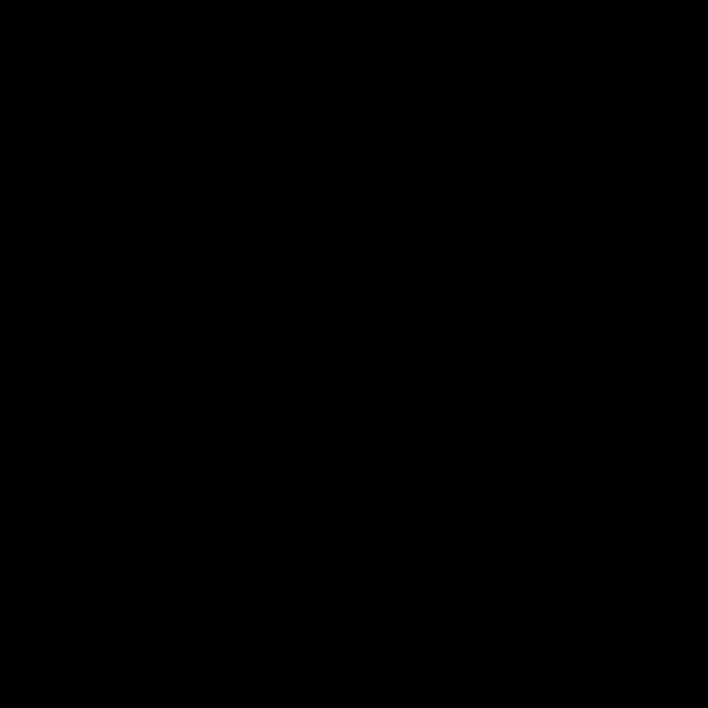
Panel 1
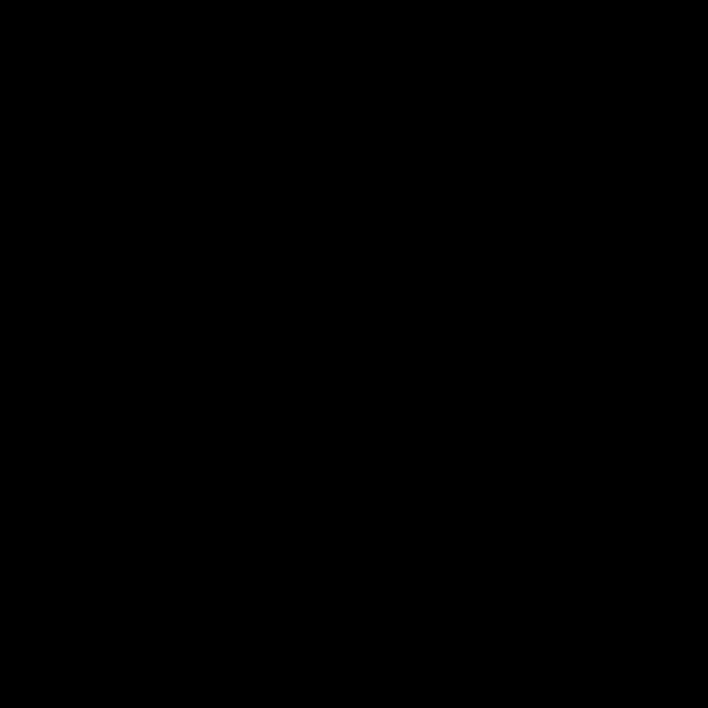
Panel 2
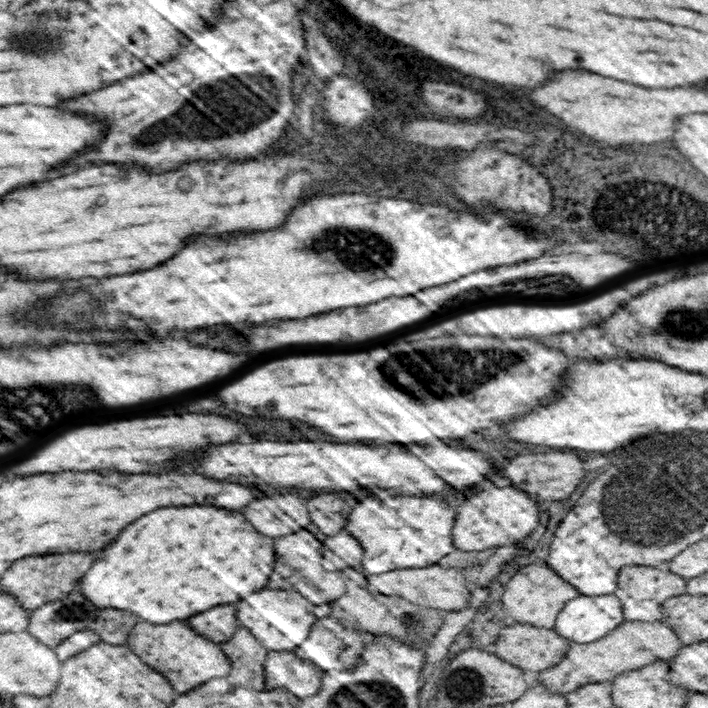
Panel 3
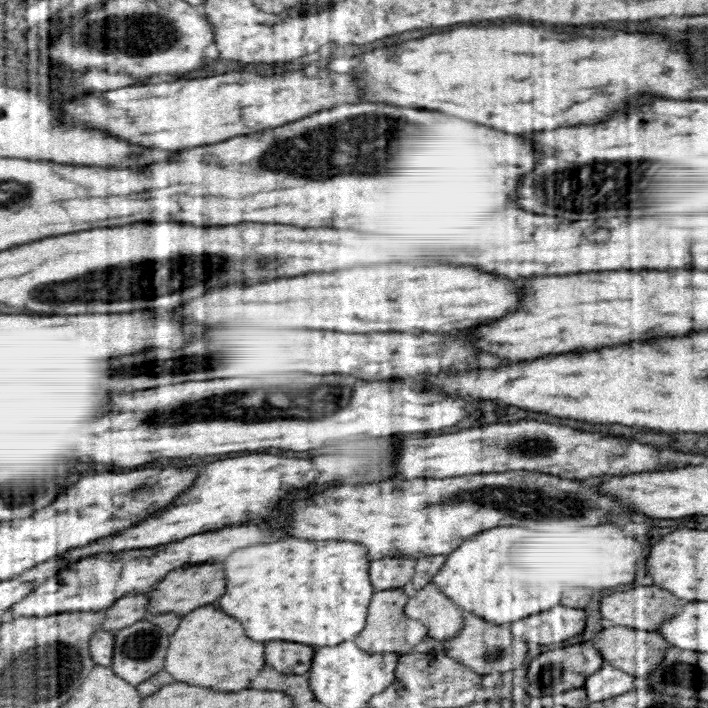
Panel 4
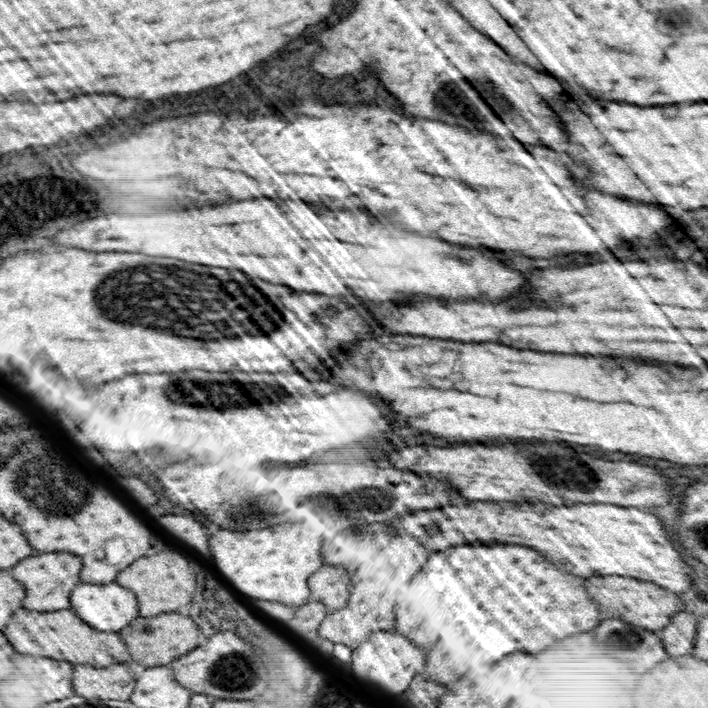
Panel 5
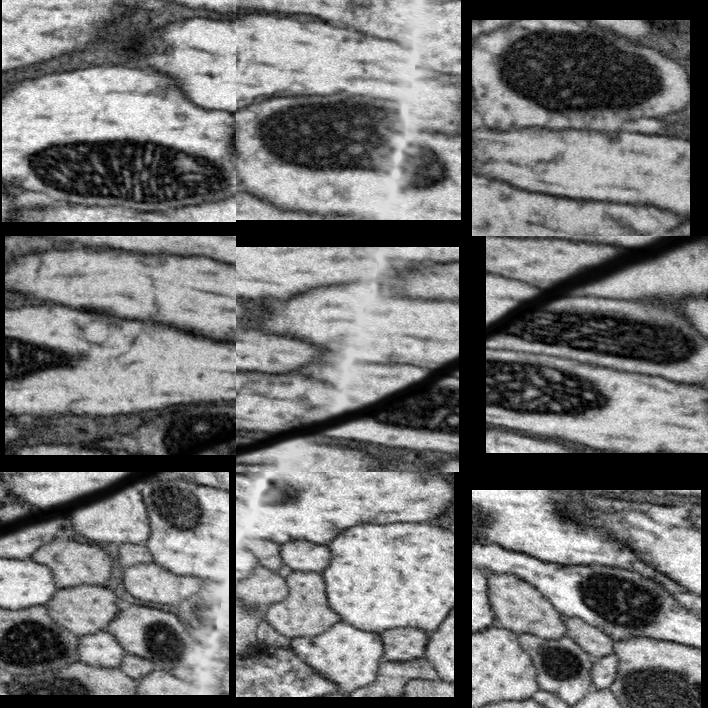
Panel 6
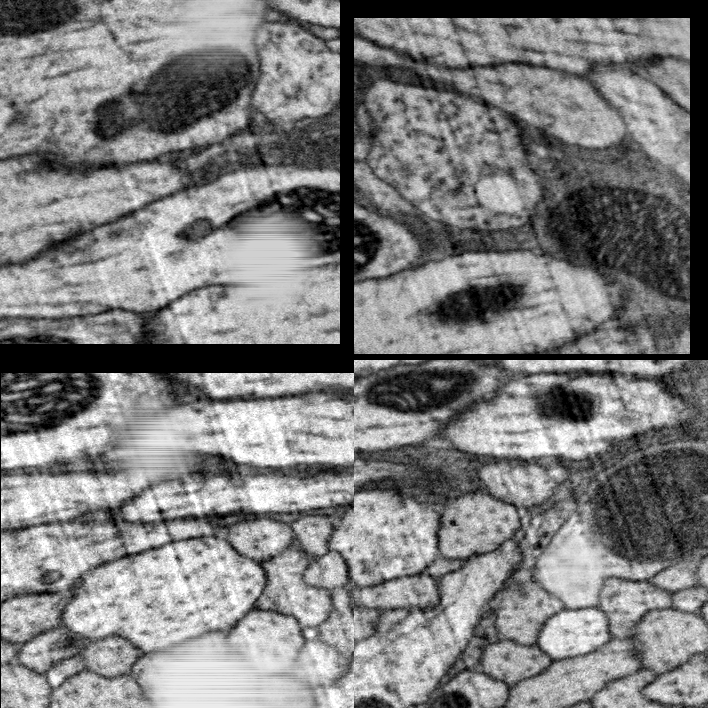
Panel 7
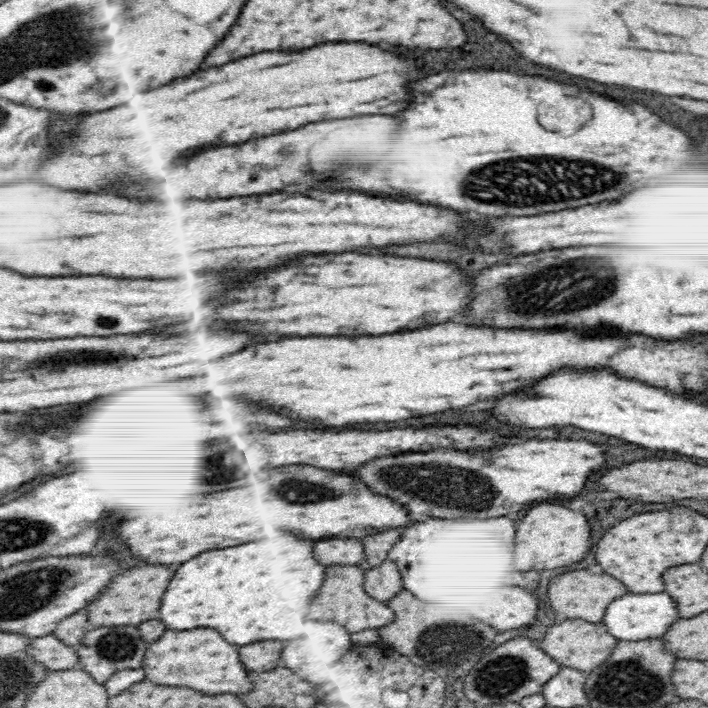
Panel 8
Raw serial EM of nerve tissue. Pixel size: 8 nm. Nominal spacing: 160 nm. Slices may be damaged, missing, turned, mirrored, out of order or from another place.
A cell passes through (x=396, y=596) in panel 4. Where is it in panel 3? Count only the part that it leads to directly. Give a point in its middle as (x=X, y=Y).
(x=299, y=569)

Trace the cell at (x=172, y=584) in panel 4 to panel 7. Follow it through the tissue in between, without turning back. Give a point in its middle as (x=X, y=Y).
(x=20, y=620)

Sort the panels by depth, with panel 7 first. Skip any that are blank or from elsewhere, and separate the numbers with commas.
7, 3, 5, 8, 6, 4

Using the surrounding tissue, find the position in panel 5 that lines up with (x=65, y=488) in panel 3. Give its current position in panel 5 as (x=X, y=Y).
(x=637, y=522)

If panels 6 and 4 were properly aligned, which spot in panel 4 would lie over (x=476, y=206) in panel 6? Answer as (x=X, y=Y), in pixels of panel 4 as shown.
(x=217, y=162)

